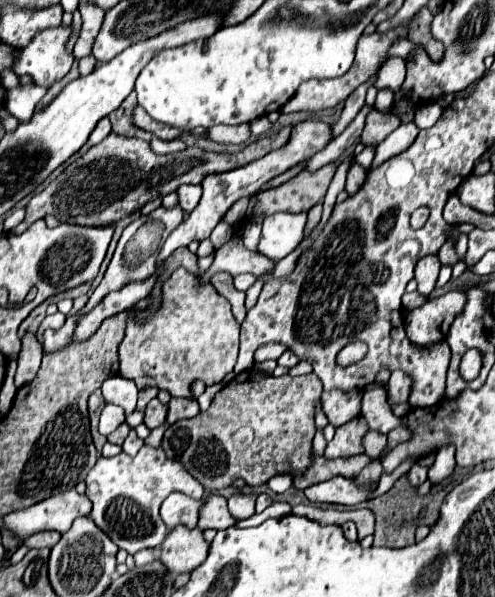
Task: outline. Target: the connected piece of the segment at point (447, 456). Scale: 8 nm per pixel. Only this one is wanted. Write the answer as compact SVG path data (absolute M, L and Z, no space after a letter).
M443 446L437 450L435 462L429 466L429 480L433 486L441 484L449 474L455 470L455 448L453 446Z

